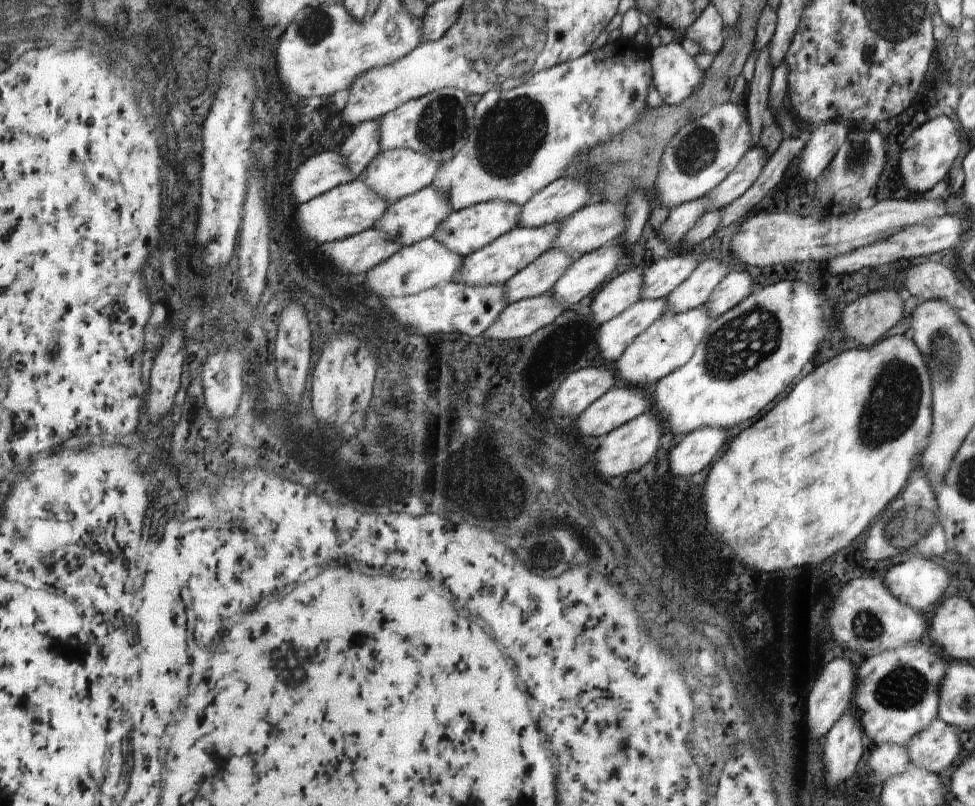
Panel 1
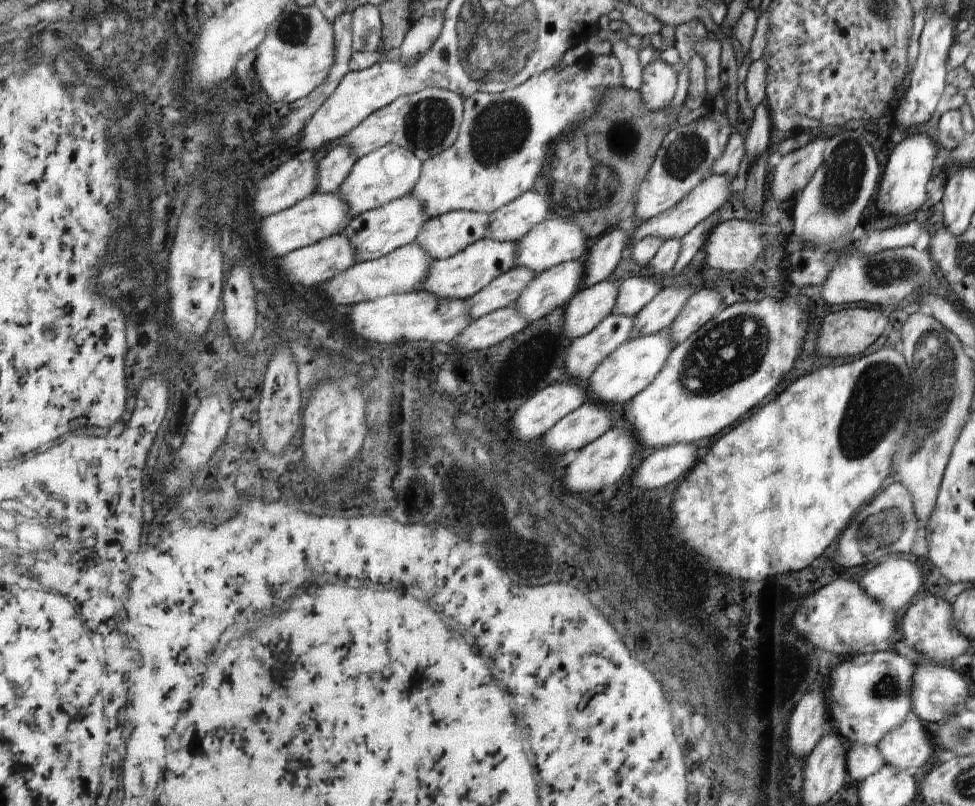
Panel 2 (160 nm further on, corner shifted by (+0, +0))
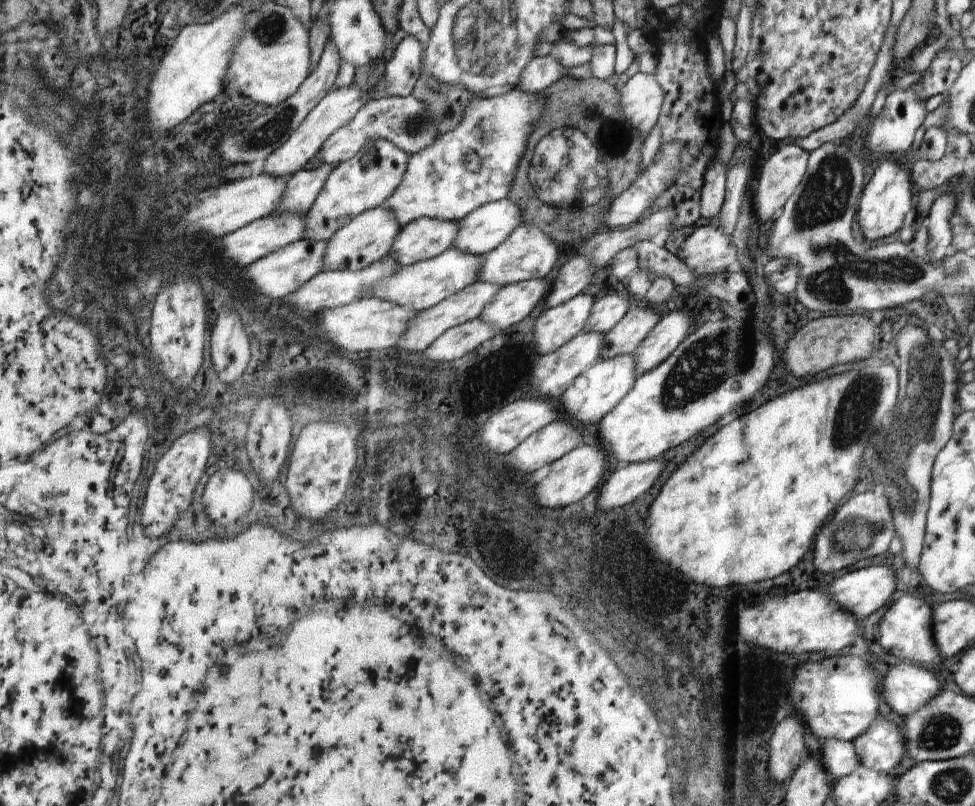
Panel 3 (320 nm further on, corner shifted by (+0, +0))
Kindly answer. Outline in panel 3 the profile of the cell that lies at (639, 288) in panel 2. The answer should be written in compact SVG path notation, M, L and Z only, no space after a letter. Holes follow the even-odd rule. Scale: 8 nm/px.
M613 288L592 307L592 316L583 328L584 333L606 333L624 317L633 303L621 288Z

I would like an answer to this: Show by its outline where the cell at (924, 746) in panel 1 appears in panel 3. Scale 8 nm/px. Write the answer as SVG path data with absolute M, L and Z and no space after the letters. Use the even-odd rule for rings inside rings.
M882 716L855 741L854 748L862 760L861 766L889 774L906 756L906 738L900 727Z

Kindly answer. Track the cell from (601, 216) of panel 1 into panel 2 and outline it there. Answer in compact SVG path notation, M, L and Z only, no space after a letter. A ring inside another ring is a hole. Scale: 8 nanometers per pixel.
M558 212L558 215L552 220L549 218L544 220L538 227L532 228L523 239L516 241L516 244L520 244L516 267L524 266L538 275L558 264L577 260L586 254L588 238L586 232L582 232L578 224L562 217Z

